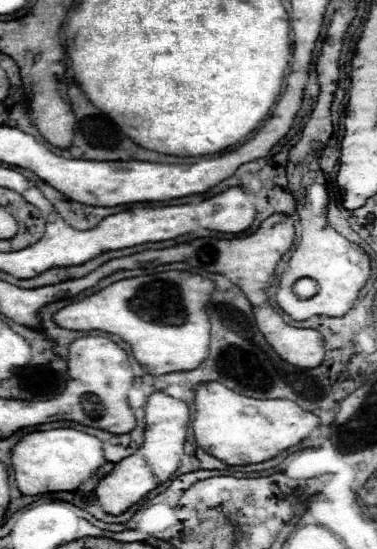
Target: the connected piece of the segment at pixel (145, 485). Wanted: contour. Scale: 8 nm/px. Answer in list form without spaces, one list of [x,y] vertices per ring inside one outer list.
[[[155,392],[149,396],[149,402],[145,406],[145,440],[141,448],[137,448],[137,452],[123,458],[121,462],[117,462],[115,468],[107,476],[103,476],[95,488],[97,502],[107,514],[125,512],[131,504],[147,496],[153,488],[169,480],[169,476],[181,464],[187,422],[189,422],[189,408],[185,402],[175,400],[165,392]]]

